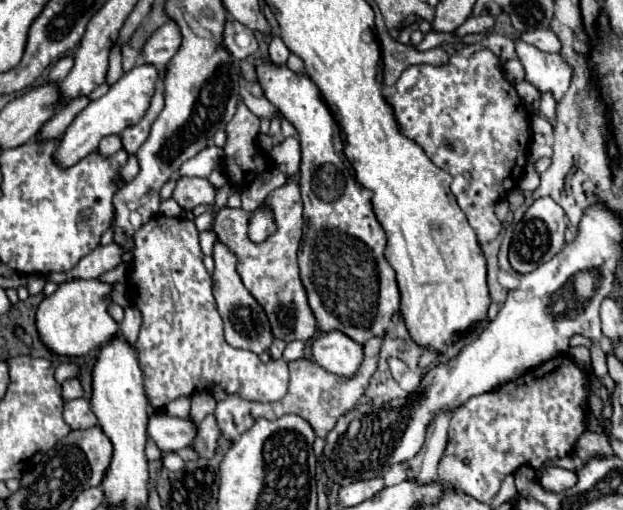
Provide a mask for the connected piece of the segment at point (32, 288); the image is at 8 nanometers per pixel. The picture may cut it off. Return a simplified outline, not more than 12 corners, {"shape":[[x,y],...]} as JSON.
{"shape":[[34,274],[28,276],[30,296],[42,292],[46,278]]}

